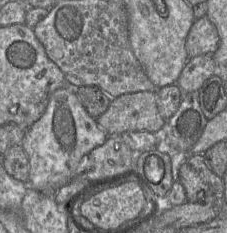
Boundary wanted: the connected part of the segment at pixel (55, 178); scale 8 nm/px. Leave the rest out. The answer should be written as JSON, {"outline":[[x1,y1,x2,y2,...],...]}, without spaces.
{"outline":[[66,85,50,97,44,114,26,131,22,141,29,160,29,187,42,194,54,195,74,178,74,171,82,158,107,140,107,133,81,104,76,89]]}

